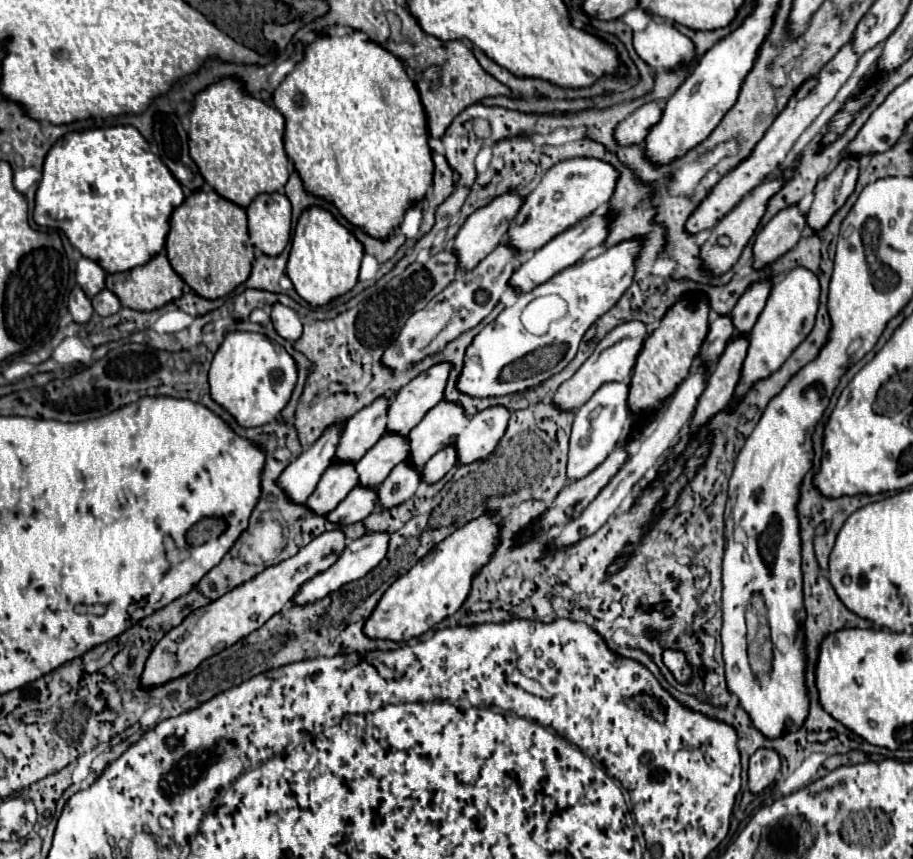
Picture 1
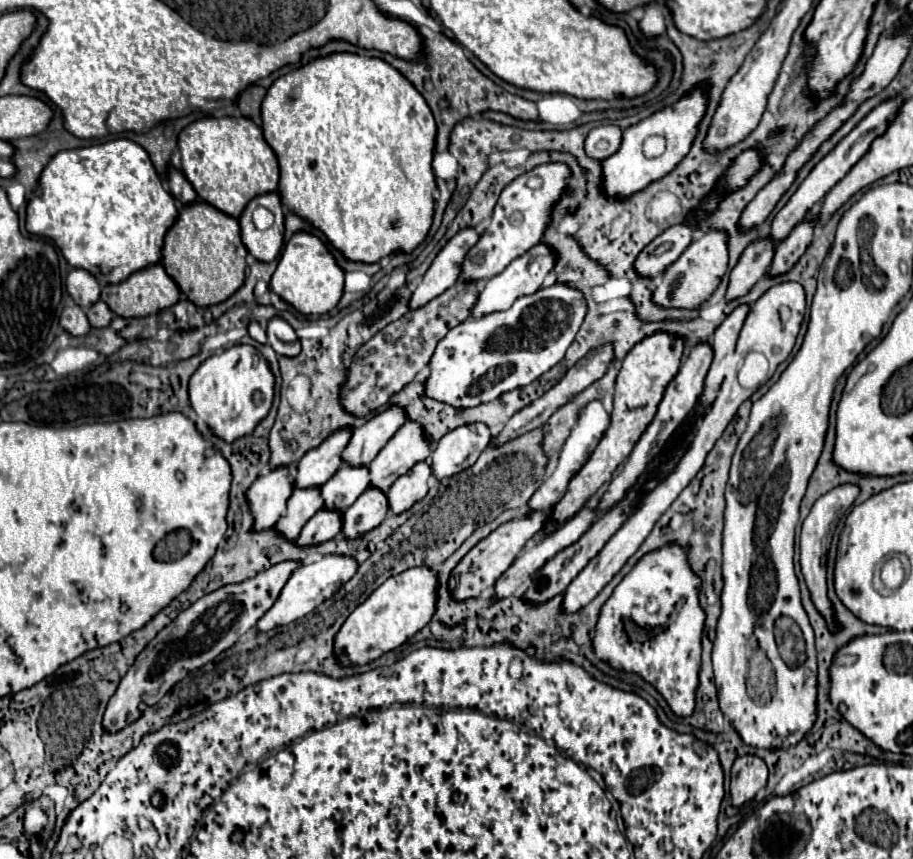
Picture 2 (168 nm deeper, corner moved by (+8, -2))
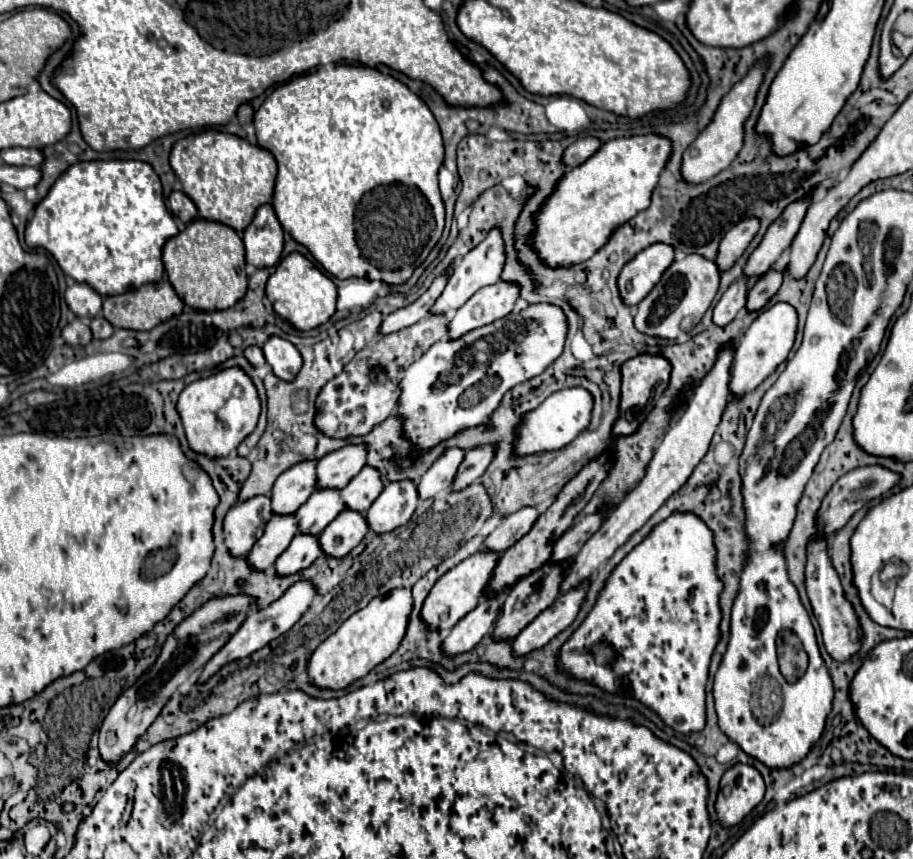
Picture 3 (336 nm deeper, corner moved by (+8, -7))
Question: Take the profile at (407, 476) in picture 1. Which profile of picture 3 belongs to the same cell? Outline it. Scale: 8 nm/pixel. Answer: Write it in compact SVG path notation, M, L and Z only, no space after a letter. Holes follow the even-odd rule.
M342 510L320 534L318 544L324 554L332 558L346 556L354 546L358 546L368 532L366 520L358 512Z

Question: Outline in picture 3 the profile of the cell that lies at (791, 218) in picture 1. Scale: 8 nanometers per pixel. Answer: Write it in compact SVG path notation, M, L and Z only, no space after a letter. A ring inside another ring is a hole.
M742 276L736 284L732 284L724 292L724 296L720 298L720 302L716 304L716 308L712 312L712 320L716 326L724 328L726 324L730 324L734 320L738 310L742 310L746 304L746 290L748 290L748 280Z

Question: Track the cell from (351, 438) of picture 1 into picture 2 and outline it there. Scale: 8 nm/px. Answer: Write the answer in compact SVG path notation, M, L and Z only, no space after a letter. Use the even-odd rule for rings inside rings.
M342 427L328 435L316 449L310 449L298 461L298 479L296 487L320 487L324 485L336 469L344 463L342 453L350 443L354 427Z

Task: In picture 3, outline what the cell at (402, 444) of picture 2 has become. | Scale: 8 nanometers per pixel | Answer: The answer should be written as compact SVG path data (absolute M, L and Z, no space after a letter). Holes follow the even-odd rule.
M364 466L350 482L348 486L342 488L342 502L348 510L354 512L364 512L370 508L370 504L378 498L382 492L384 482L382 482L382 472L370 466Z

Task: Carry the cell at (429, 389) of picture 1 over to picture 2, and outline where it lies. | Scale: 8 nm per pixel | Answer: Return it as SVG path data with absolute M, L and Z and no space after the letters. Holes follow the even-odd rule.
M392 405L386 411L374 415L360 429L354 431L350 447L346 447L344 463L348 465L368 465L374 461L378 451L394 437L394 433L406 423L406 409Z

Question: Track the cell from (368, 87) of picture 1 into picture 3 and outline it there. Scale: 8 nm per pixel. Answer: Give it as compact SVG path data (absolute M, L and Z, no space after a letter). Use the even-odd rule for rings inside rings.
M340 64L340 66L334 66L334 68L324 68L324 70L314 70L314 72L308 72L308 74L302 74L302 76L296 76L280 86L274 88L274 92L264 100L264 104L256 110L254 114L254 128L256 128L256 140L258 140L258 146L268 150L276 162L278 162L278 178L276 178L276 184L278 184L278 194L276 194L276 188L274 188L274 198L272 198L272 208L284 228L284 232L288 232L296 242L300 242L302 246L308 248L308 252L322 264L322 268L340 278L340 280L346 280L346 278L366 278L366 280L380 280L384 284L404 284L412 272L428 258L428 254L432 252L432 248L436 246L436 242L440 240L442 236L442 230L444 230L444 202L440 198L440 192L438 192L438 168L442 166L444 162L444 146L442 146L442 136L440 136L440 128L432 116L432 112L428 110L428 106L414 94L410 92L402 82L398 82L396 78L392 78L390 74L382 74L380 70L376 68L368 68L368 66L350 66L350 64ZM396 184L402 184L400 188L416 188L418 194L422 196L406 196L406 210L400 212L400 224L396 224L398 228L382 228L386 224L382 224L382 216L386 218L384 222L392 222L396 216L390 212L388 214L388 204L372 204L372 196L368 200L368 208L366 208L366 196L372 194L372 190L376 188L388 188L388 186L396 186Z

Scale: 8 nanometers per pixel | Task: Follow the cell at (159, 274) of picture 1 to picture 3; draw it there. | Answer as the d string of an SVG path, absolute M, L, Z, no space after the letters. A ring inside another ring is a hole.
M168 280L144 284L138 290L120 294L120 296L108 296L104 298L104 318L114 326L114 328L130 328L130 330L152 330L158 324L168 322L170 318L178 316L184 308L184 302L178 298L174 292L172 284Z

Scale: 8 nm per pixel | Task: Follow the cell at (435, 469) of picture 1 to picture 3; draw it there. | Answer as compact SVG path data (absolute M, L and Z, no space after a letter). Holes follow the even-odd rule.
M410 480L390 482L366 510L364 518L372 532L384 534L406 524L418 504L416 486Z

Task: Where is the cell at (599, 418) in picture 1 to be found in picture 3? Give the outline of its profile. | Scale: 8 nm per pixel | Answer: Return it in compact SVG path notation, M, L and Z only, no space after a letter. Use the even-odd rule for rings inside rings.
M520 508L518 512L506 516L498 524L498 528L484 540L484 550L496 554L506 552L512 544L516 544L524 534L530 532L536 518L538 514L534 512L534 508Z

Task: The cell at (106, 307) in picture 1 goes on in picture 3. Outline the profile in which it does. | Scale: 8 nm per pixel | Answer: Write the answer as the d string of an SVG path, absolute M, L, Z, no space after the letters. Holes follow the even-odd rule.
M96 316L94 320L90 320L90 330L94 338L110 338L114 332L112 324L104 316Z

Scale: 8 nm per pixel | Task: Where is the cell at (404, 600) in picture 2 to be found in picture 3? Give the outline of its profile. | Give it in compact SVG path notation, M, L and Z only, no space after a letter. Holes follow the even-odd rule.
M406 588L394 590L388 596L374 598L366 608L352 614L334 634L330 634L308 660L308 678L318 688L342 690L358 678L366 676L374 666L384 662L400 644L406 632L406 620L412 608L412 592Z

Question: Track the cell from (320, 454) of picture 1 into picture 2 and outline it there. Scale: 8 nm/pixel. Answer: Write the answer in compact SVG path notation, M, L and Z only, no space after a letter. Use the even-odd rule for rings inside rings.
M286 465L272 469L268 475L260 475L252 483L246 497L254 511L254 527L258 527L258 531L276 525L280 515L286 511L296 475L296 465Z

